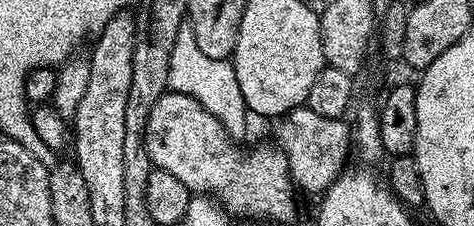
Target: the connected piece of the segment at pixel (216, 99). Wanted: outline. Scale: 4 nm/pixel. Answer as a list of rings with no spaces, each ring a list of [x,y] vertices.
[[[189,23],[183,24],[181,31],[177,31],[169,86],[176,93],[184,93],[197,99],[197,103],[201,103],[205,111],[209,111],[222,123],[230,137],[243,139],[246,135],[249,110],[245,95],[241,95],[241,83],[237,83],[234,64],[230,60],[209,59],[209,55],[203,54],[201,47],[197,47],[197,35],[193,35],[193,27]]]

